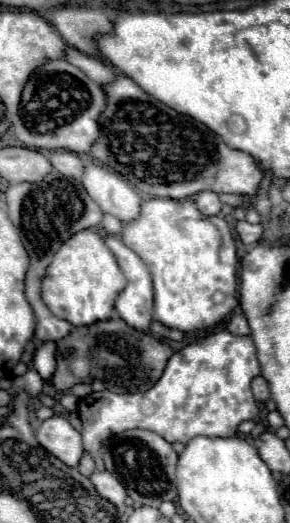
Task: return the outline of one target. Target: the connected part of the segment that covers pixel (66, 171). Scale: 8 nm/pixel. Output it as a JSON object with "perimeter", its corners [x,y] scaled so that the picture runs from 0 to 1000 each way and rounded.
{"perimeter":[[[176,287],[162,291],[162,302],[183,314],[183,321],[203,325],[217,337],[252,337],[252,340],[286,337],[286,306],[259,291]]]}

